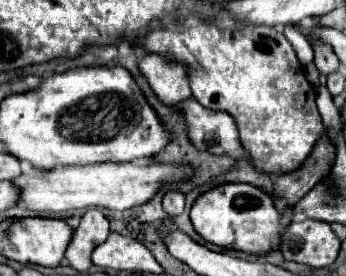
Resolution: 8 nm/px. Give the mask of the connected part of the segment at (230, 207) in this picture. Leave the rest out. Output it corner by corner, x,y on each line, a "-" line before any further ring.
238,182
220,184
200,194
190,210
190,220
194,230
204,240
222,248
234,248
256,256
268,254
272,246
270,240
284,232
284,226
280,224
280,212
274,206
272,196
252,184

